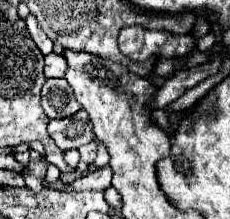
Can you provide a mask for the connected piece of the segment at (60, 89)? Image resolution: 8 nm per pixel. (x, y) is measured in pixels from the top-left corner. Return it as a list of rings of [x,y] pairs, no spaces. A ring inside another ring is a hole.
[[[48,78],[42,86],[42,108],[48,118],[66,118],[80,110],[66,78]]]

